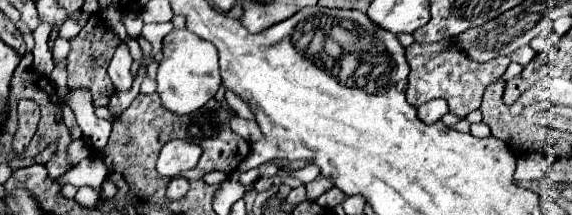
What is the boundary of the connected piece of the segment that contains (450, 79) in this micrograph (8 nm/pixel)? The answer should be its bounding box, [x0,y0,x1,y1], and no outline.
[405,37,511,117]

